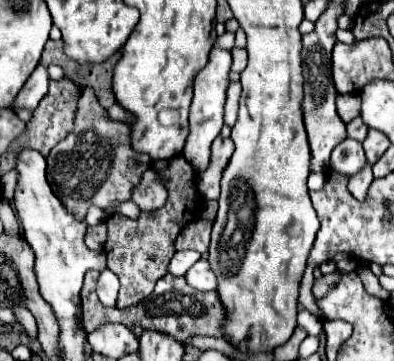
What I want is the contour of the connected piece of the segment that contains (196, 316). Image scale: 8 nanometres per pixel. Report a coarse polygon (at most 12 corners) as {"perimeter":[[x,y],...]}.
{"perimeter":[[98,271],[84,275],[82,329],[102,323],[160,331],[178,341],[222,337],[216,291],[166,275],[128,309],[102,307]]}

